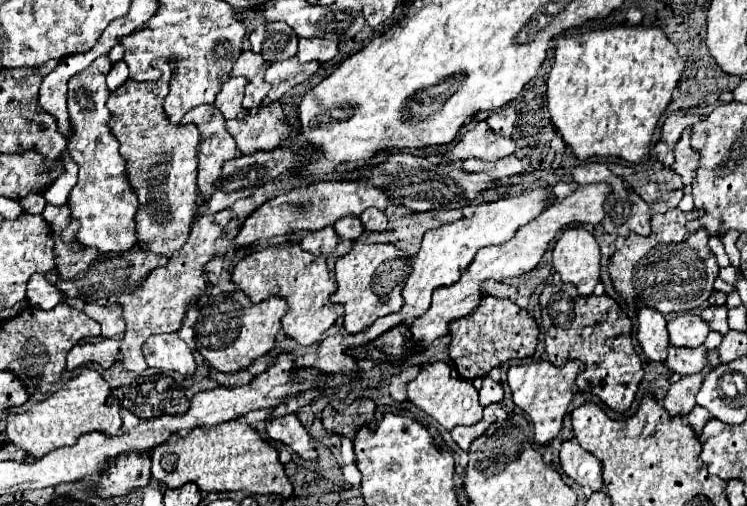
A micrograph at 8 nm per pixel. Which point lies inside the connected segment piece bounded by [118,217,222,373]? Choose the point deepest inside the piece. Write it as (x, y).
(158, 305)

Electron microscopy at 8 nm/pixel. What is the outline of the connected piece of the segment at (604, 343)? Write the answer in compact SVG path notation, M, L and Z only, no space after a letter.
M558 283L544 287L540 309L550 363L562 367L566 361L578 359L584 365L576 377L578 389L600 397L614 413L626 413L638 393L644 369L632 345L632 321L622 307L608 295L580 297L574 285Z

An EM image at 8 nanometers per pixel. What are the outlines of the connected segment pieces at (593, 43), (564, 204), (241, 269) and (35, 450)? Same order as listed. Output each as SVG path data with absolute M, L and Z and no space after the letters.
M616 25L594 31L572 31L558 39L554 65L548 73L548 111L554 129L562 135L564 143L572 149L576 159L590 157L618 157L628 163L638 163L650 155L650 141L666 111L672 91L684 73L684 61L678 57L676 47L658 27L642 25Z
M584 185L584 187L578 187L572 195L568 195L562 201L554 201L550 207L544 209L544 213L540 213L538 217L528 221L524 227L520 227L510 241L506 241L502 245L496 245L496 247L482 249L476 255L476 261L464 271L464 277L460 277L460 281L456 281L456 285L436 289L436 293L432 295L432 307L410 325L414 341L418 345L422 345L422 347L428 347L434 339L438 339L442 335L448 335L450 321L466 317L478 307L480 299L486 295L482 291L482 283L486 279L504 281L504 279L520 277L520 275L532 271L540 263L542 255L546 253L550 243L554 241L554 237L562 229L566 229L570 225L586 225L586 223L596 225L596 223L602 223L602 219L604 219L604 201L606 201L608 195L610 195L608 185Z
M284 243L284 245L266 247L264 251L250 253L248 257L236 263L232 271L232 281L238 285L240 291L244 291L250 297L252 303L262 303L272 295L286 299L290 311L282 321L284 333L304 347L318 343L322 335L344 313L342 305L334 305L330 301L330 295L336 291L336 283L328 273L326 259L316 257L312 253L304 253L300 245Z
M84 369L76 379L70 379L60 391L56 391L50 399L30 405L28 411L22 415L8 415L6 433L10 441L26 451L28 455L40 459L52 449L72 445L80 435L100 431L106 435L118 435L120 433L120 407L108 405L110 397L110 385L102 379L100 373L94 369Z

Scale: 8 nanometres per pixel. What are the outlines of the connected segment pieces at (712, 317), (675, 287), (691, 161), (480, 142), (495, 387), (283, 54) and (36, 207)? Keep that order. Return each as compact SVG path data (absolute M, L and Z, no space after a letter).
M710 305L710 307L702 309L702 315L700 317L708 323L710 331L718 331L722 335L726 335L730 331L728 329L728 309L726 309L726 305L722 305L722 307Z
M670 209L664 215L658 213L652 217L652 233L648 237L630 235L624 247L612 255L608 271L612 285L624 303L648 305L666 317L688 313L706 305L714 291L720 267L708 247L710 235L704 229L698 229L696 233L686 229L690 219L694 217L680 209Z
M690 131L676 143L676 163L672 165L672 169L682 177L682 181L686 185L690 185L692 181L692 171L696 167L696 153L694 149L690 149Z
M476 123L474 129L468 129L462 139L446 151L446 155L436 155L438 159L482 159L482 161L498 161L506 155L512 155L516 149L510 137L496 135L488 129L486 123Z
M482 377L482 389L480 389L480 405L488 407L492 403L500 403L504 399L504 389L500 383L494 383L488 377Z
M262 23L250 33L250 45L254 53L260 53L266 61L284 61L298 51L298 37L292 27L284 23Z
M28 193L28 195L22 197L18 203L20 203L20 207L22 207L26 213L32 213L32 215L40 215L40 213L44 211L44 205L46 205L42 193Z

